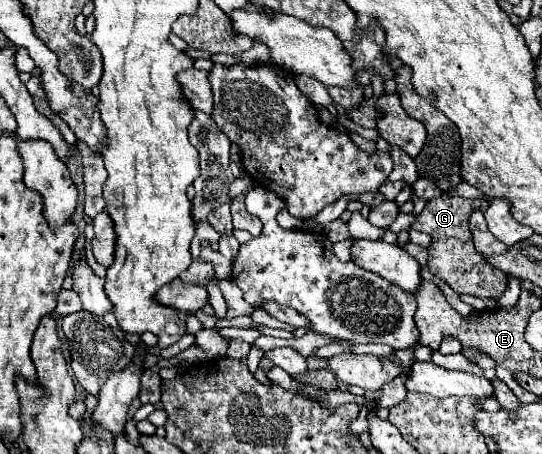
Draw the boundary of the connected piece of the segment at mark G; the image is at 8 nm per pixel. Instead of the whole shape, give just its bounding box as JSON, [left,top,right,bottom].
[413,194,507,298]

